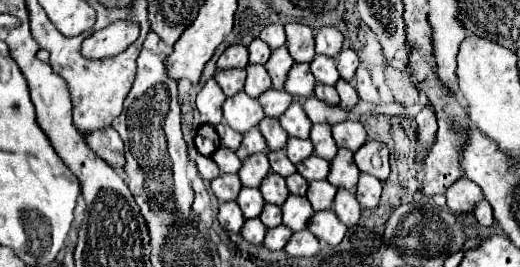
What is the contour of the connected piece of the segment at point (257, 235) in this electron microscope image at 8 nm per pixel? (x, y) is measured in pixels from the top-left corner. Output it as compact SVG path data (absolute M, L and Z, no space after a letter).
M256 217L256 219L246 219L240 233L242 233L242 237L244 237L246 241L258 245L258 243L262 243L262 239L264 239L266 227L264 227L264 223L262 223L258 217Z

